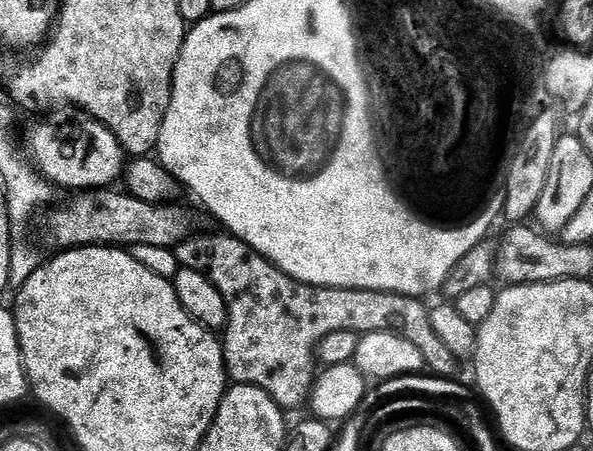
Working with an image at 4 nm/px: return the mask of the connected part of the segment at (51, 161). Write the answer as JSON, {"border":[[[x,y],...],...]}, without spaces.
{"border":[[[84,114],[58,124],[53,120],[39,121],[29,132],[27,156],[33,167],[58,189],[108,189],[122,179],[127,163],[127,153],[119,138],[103,122]]]}

